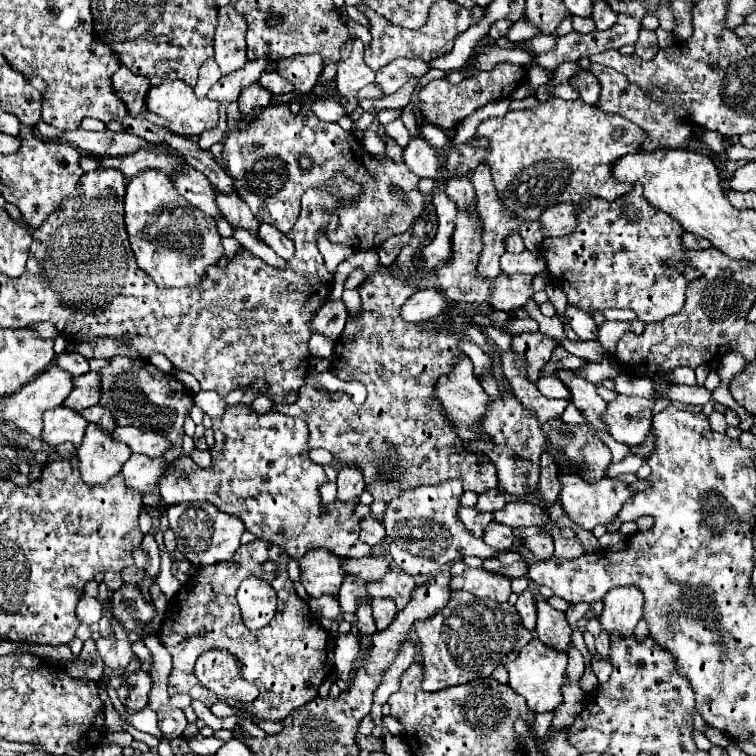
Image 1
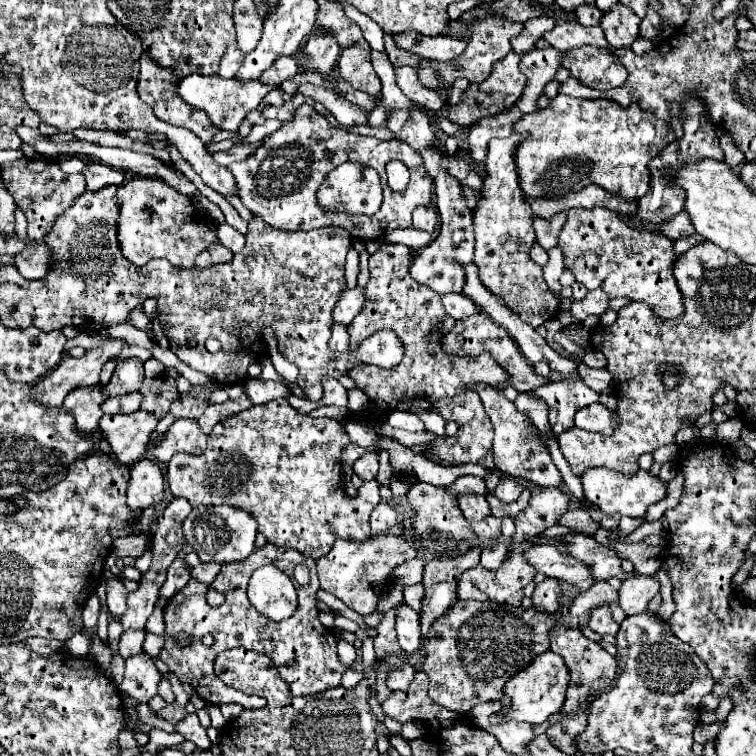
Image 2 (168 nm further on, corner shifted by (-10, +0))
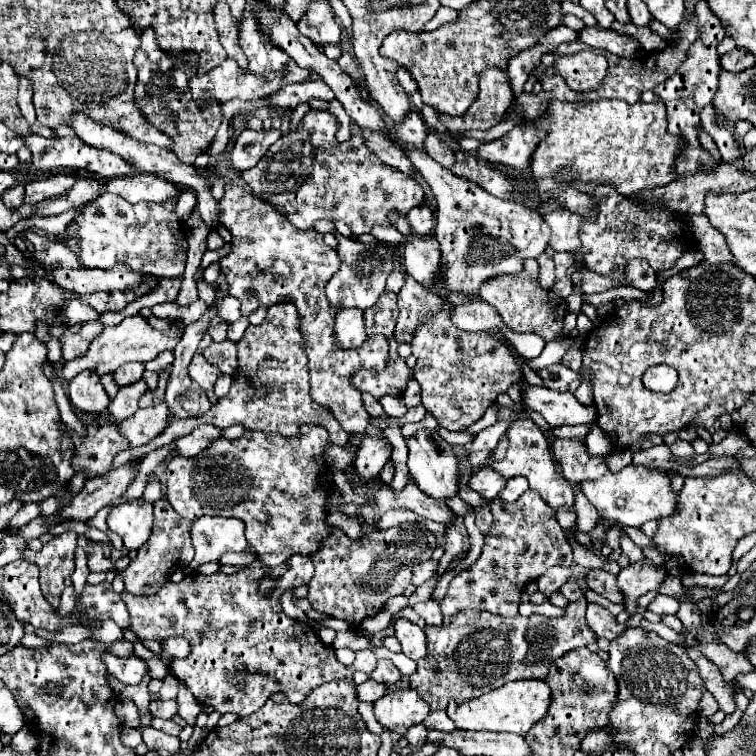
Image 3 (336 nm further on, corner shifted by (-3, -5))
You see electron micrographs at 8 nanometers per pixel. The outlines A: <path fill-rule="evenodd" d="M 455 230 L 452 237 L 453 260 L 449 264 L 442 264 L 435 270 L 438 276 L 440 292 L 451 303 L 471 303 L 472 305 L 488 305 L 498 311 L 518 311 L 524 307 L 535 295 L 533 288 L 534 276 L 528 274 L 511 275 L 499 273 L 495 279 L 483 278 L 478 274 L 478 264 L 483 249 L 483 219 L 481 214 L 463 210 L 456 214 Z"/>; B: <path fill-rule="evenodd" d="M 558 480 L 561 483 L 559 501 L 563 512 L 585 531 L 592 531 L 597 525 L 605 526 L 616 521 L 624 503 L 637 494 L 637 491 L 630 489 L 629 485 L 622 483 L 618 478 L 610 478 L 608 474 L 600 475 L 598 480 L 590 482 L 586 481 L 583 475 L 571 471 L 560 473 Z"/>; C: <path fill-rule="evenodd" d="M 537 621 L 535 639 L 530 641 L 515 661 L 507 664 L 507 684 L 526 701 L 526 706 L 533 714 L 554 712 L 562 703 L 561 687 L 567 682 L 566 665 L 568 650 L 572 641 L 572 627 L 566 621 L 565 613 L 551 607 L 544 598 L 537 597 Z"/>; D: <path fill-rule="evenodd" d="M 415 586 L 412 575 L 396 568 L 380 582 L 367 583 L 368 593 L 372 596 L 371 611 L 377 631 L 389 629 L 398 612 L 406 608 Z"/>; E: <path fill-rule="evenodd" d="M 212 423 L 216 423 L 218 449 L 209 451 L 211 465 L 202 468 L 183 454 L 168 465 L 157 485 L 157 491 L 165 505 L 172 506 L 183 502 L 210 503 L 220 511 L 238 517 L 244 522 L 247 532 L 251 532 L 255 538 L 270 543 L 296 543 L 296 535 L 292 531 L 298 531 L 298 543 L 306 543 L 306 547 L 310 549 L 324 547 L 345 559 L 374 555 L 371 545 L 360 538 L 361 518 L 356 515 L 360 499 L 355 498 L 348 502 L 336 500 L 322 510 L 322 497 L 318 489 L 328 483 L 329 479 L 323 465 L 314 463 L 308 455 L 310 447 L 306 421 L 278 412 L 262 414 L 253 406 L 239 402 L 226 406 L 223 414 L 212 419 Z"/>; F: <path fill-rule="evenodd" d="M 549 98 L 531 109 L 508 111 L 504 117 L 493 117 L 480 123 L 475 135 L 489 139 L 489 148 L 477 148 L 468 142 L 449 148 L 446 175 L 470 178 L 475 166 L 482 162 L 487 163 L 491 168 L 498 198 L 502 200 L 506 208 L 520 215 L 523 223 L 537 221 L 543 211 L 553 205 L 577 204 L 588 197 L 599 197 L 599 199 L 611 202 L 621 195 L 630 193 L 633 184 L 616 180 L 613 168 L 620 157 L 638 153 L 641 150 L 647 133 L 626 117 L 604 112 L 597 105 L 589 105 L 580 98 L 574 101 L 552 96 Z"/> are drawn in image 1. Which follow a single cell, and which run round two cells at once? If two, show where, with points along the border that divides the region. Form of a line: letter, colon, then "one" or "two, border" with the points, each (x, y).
A: one
B: one
C: two, border (535, 638), (548, 647), (566, 652)
D: two, border (372, 598), (389, 598), (398, 611)
E: one
F: one

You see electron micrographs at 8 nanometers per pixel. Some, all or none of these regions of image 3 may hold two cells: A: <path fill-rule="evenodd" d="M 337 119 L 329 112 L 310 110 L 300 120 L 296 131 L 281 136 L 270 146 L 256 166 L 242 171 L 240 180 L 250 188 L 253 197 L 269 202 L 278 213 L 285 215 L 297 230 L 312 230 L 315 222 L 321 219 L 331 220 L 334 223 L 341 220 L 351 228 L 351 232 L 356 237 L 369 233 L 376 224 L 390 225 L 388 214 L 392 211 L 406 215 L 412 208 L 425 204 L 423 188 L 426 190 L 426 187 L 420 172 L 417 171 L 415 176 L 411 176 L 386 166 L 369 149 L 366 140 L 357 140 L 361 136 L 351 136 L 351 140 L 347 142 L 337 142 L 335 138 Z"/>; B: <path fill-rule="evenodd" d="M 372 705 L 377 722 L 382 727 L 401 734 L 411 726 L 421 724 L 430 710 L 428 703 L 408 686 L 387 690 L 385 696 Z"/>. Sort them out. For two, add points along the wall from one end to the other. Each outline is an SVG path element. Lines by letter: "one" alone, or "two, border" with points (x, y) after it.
A: one
B: one

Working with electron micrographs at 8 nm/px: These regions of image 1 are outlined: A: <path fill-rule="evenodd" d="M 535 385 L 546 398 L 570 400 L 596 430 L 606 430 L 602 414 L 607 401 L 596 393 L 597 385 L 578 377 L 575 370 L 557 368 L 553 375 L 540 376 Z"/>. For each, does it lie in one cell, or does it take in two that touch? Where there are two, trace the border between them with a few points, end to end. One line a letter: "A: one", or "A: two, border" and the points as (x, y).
A: two, border (552, 375), (566, 388), (569, 399)

